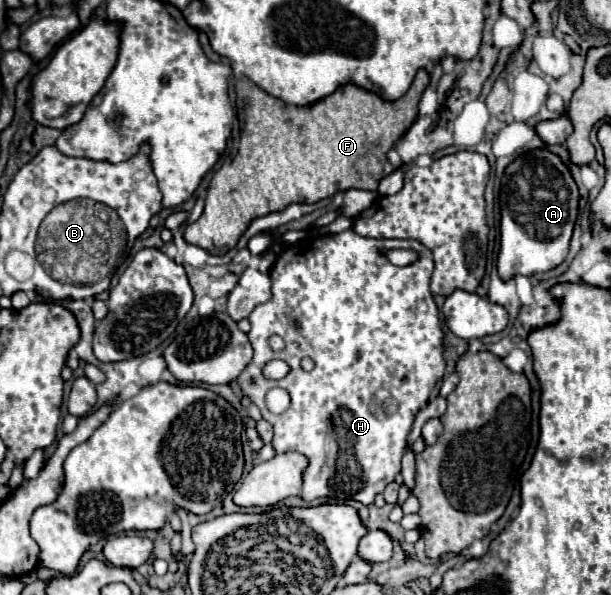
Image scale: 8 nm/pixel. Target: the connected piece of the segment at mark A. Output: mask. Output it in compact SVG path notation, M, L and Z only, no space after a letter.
M548 148L528 150L506 166L500 188L498 274L502 280L516 274L546 272L566 258L578 220L578 200L578 186L570 168Z

